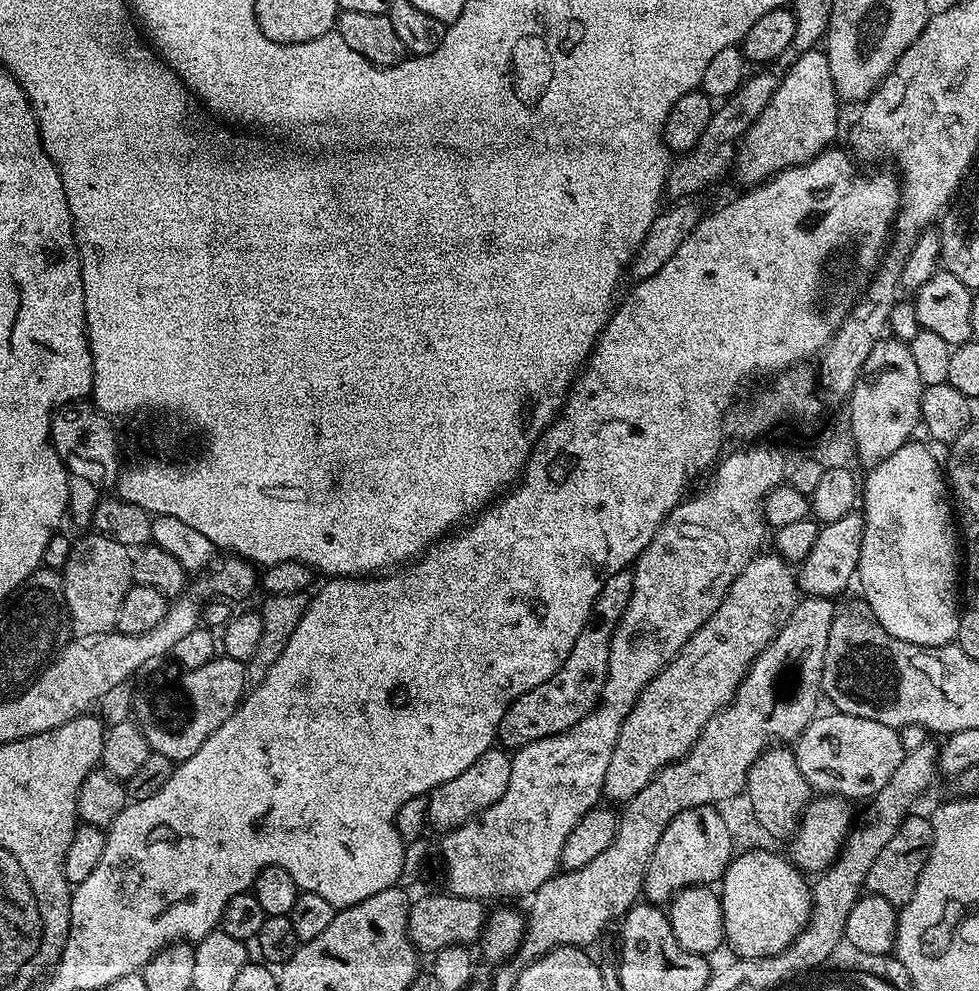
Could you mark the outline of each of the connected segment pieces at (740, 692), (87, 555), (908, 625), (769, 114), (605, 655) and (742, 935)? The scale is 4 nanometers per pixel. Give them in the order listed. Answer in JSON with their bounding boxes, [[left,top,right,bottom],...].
[[514,596,837,966],[62,534,134,636],[858,442,962,648],[734,47,841,186],[496,571,633,750],[718,848,812,958]]

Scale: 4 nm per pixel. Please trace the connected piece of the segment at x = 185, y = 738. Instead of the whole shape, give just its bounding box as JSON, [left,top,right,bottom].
[131,656,246,762]

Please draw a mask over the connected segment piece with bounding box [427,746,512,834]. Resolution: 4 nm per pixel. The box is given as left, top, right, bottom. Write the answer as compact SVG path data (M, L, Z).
M493 746L478 762L473 762L467 770L462 770L458 778L450 778L450 782L442 782L435 790L428 793L428 822L440 834L451 832L459 824L465 824L482 810L494 806L502 794L506 794L506 786L510 786L510 770L512 756L507 751Z

